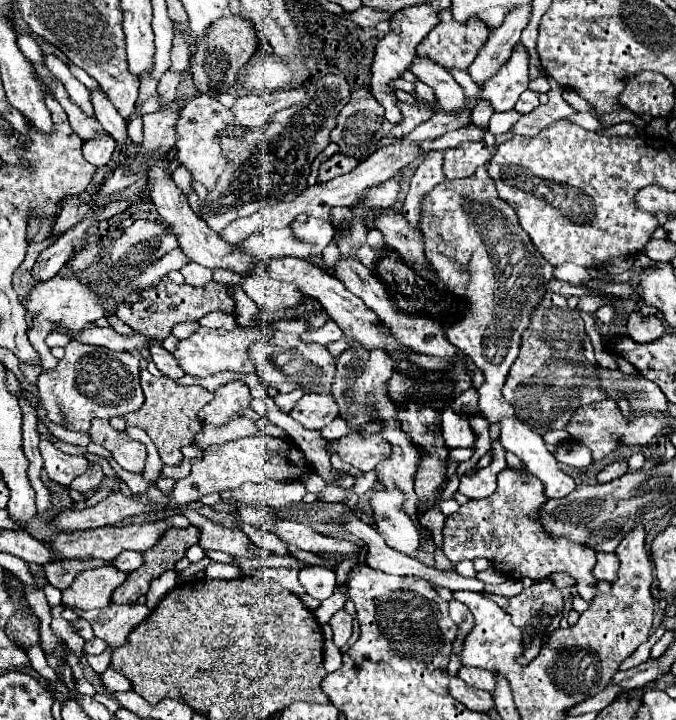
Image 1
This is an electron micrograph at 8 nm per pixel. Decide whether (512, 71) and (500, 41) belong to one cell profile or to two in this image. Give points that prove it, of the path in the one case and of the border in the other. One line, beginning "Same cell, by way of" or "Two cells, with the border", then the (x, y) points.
Two cells, with the border (481, 86), (485, 85), (485, 82), (490, 81), (491, 78), (495, 77), (495, 74), (499, 73), (499, 70), (511, 58), (515, 46), (520, 43)

